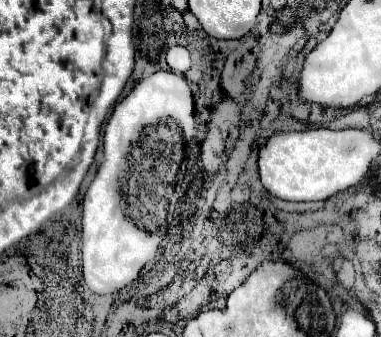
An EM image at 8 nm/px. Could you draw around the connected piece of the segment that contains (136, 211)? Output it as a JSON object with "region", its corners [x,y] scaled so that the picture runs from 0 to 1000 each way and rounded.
{"region":[[[412,211],[370,234],[349,258],[349,270],[302,312],[297,341],[286,347],[270,389],[276,478],[265,484],[255,525],[234,549],[218,596],[218,834],[244,869],[286,875],[333,852],[365,822],[381,780],[412,763],[417,721],[438,697],[438,674],[459,638],[465,519],[475,484],[486,478],[491,430],[512,412],[512,401],[512,306],[486,223],[465,223],[454,211]]]}

